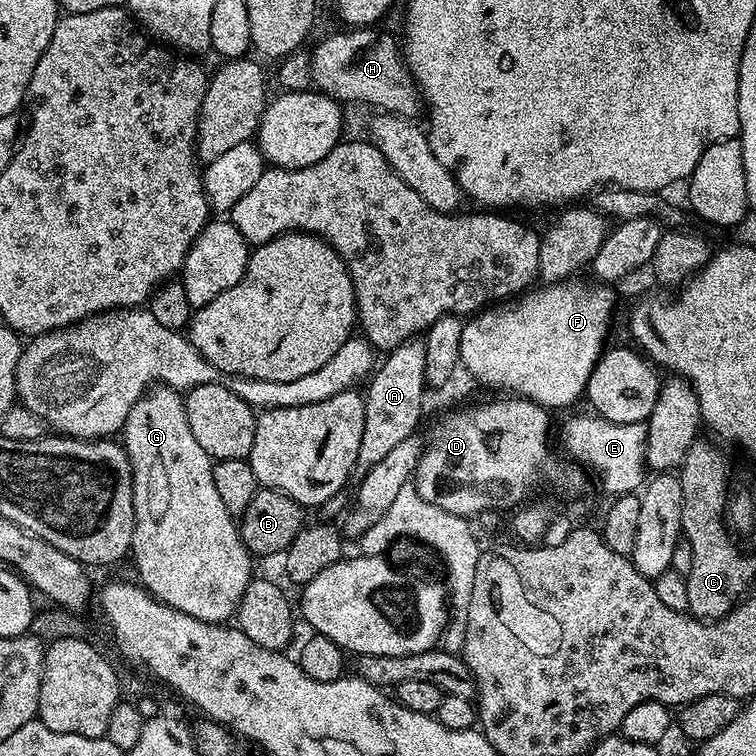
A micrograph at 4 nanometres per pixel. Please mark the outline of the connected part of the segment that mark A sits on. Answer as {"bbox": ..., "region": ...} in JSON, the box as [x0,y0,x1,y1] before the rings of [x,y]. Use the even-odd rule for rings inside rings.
{"bbox":[355,338,427,479],"region":[[[418,338],[403,343],[387,353],[382,366],[375,369],[364,390],[364,420],[361,445],[355,460],[355,479],[363,478],[397,445],[415,435],[422,416],[424,388],[427,385],[426,352]]]}

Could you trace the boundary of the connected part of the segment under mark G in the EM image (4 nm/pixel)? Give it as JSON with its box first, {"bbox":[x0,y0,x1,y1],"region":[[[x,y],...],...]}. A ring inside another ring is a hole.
{"bbox":[122,388,254,624],"region":[[[149,388],[142,399],[134,402],[126,418],[122,443],[128,453],[134,482],[136,521],[130,556],[136,559],[139,583],[157,600],[174,610],[182,610],[182,614],[190,614],[190,618],[198,618],[207,624],[231,621],[246,586],[254,579],[254,556],[240,536],[237,521],[230,510],[226,510],[218,489],[214,487],[214,461],[194,439],[186,418],[184,396],[175,388]]]}

